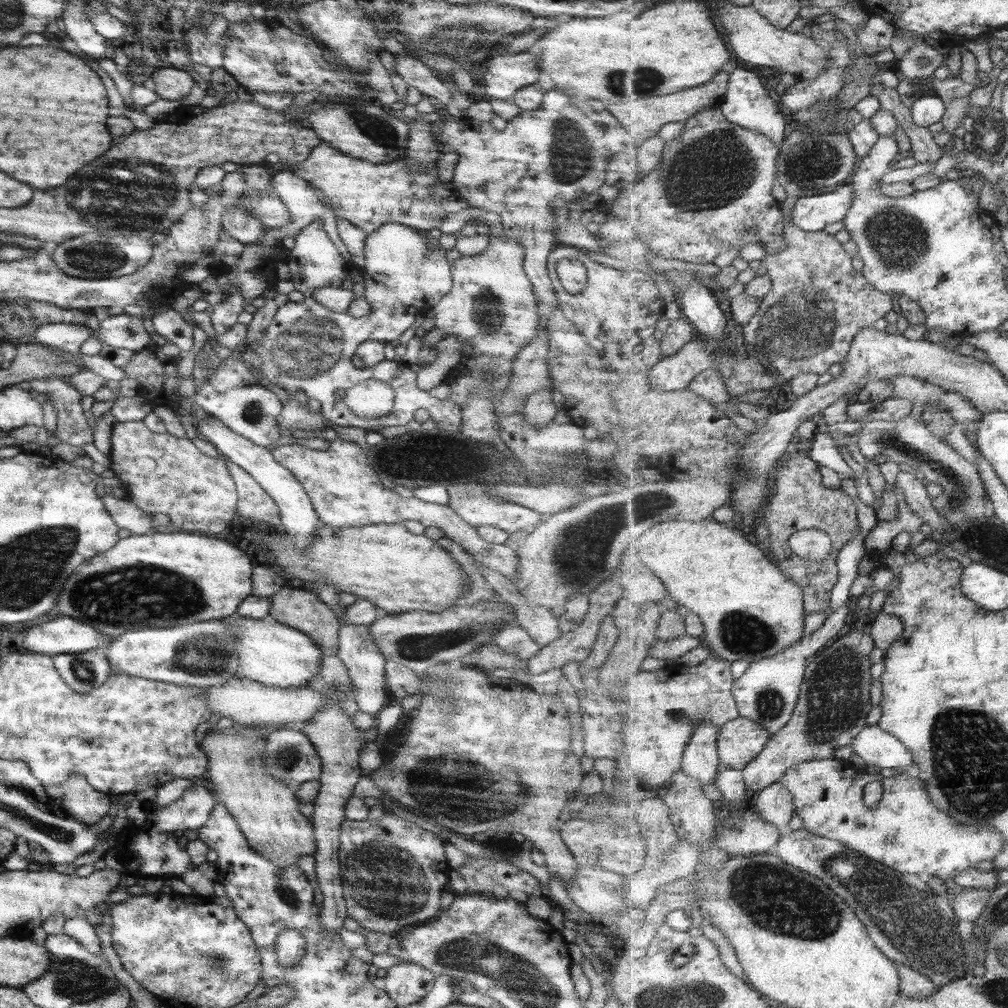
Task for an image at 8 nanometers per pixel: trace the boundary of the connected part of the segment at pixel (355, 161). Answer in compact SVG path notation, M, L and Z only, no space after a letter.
M419 118L407 122L408 143L406 144L406 152L397 160L386 162L386 164L371 164L355 157L345 156L330 144L321 141L311 149L305 160L294 165L278 165L278 169L289 171L291 174L302 178L313 189L317 189L327 200L327 205L335 217L359 228L366 236L371 235L379 226L388 223L404 225L426 234L431 229L438 229L447 216L447 213L440 209L440 201L431 199L431 186L437 181L436 158L441 151L438 150L436 142L434 142L433 124Z

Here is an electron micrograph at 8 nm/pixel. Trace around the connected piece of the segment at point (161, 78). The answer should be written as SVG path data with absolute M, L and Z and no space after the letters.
M157 68L150 76L153 92L163 100L173 102L190 98L195 92L195 82L189 73L174 68Z

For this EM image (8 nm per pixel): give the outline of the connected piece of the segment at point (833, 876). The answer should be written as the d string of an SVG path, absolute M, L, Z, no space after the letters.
M801 828L784 831L778 844L777 854L791 866L811 872L824 880L835 892L839 893L855 908L859 918L866 924L875 946L895 962L906 964L928 976L938 986L945 986L967 977L965 952L963 952L963 936L957 928L960 918L955 912L949 897L939 896L924 876L899 872L870 856L844 846L838 840L831 840Z

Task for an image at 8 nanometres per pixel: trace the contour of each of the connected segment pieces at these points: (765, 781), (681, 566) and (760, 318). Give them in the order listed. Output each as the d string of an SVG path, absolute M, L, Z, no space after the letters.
M852 625L830 647L815 655L808 665L807 675L802 685L802 696L795 708L792 720L785 728L773 735L767 747L742 770L748 790L760 792L764 788L778 783L791 767L811 762L812 760L835 759L839 749L853 745L855 737L867 727L867 718L873 708L871 704L871 666L870 659L873 647L876 645L870 632L863 632Z
M712 518L702 520L701 522L689 522L686 520L660 522L657 526L653 526L651 530L647 530L647 532L641 536L639 556L636 556L635 560L654 567L657 576L665 582L665 586L670 592L669 599L671 603L686 606L702 618L705 625L705 632L703 634L704 643L714 650L715 655L725 660L731 662L748 660L750 664L753 664L753 662L773 656L782 650L793 648L793 646L804 637L803 630L805 630L805 615L807 614L804 604L804 590L801 588L801 585L793 580L789 580L789 578L785 576L785 573L779 568L779 565L775 562L773 556L768 553L765 546L751 544L749 538L743 536L741 532L727 528L725 523L717 522Z
M791 217L783 230L783 240L788 244L787 249L768 255L762 261L773 281L773 288L762 300L753 320L743 326L743 345L749 348L744 351L759 358L767 371L778 373L782 381L790 381L803 372L825 374L833 364L846 362L859 332L873 326L891 310L897 310L897 304L893 296L877 290L863 272L859 273L853 268L853 258L835 236L823 230L807 232L799 228Z

